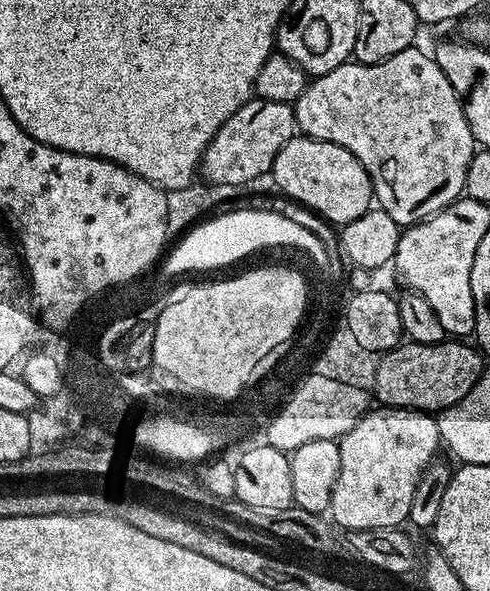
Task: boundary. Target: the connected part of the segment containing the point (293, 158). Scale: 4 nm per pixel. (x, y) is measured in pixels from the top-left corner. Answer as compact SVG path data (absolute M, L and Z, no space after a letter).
M296 135L280 151L280 155L276 155L272 170L273 177L280 192L287 193L292 200L299 201L300 204L307 205L310 209L315 209L320 216L335 221L335 226L338 227L347 225L352 219L360 219L360 215L364 215L372 207L372 186L369 173L356 159L356 155L352 155L352 151L336 143Z

